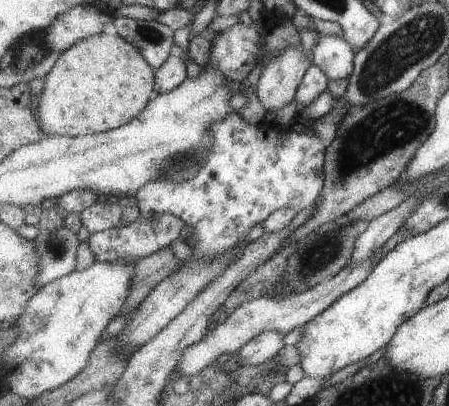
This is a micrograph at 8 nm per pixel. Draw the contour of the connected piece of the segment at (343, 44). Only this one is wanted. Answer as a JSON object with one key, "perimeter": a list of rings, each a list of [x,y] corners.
{"perimeter":[[[319,35],[312,52],[314,64],[325,70],[328,78],[349,78],[354,73],[357,51],[345,37]]]}

